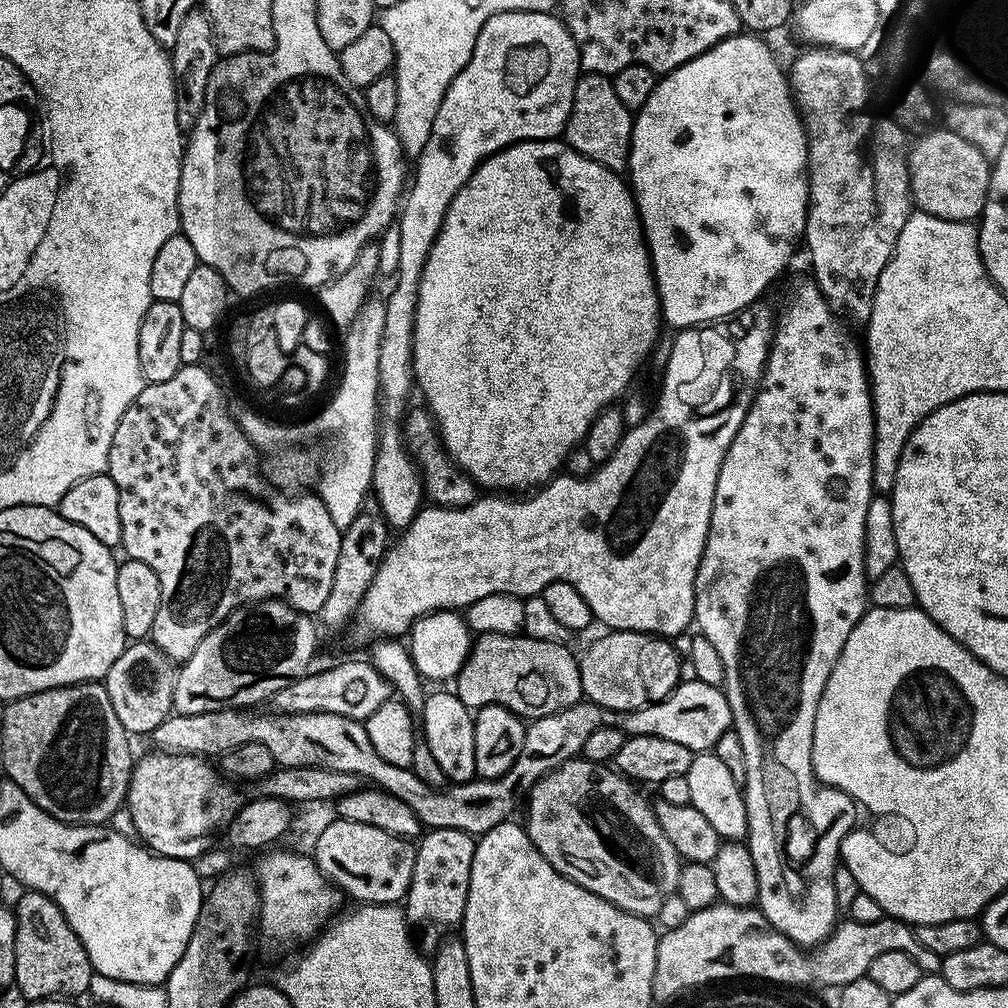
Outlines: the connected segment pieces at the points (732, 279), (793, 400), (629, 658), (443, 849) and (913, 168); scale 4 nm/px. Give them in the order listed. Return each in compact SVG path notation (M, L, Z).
M737 34L726 38L722 42L716 44L710 50L703 52L690 62L676 68L673 72L667 73L657 83L656 90L648 100L646 106L640 108L632 121L632 153L628 156L627 171L632 172L632 180L630 176L630 187L636 197L636 209L640 212L640 224L644 227L644 240L648 243L648 252L652 255L652 272L656 275L656 289L660 295L660 310L662 320L665 325L668 324L672 330L682 328L690 328L702 324L711 324L713 322L723 321L725 318L731 318L737 312L748 308L751 304L757 303L761 299L760 296L772 283L776 280L776 275L787 266L792 260L792 251L796 248L796 243L801 243L804 235L804 227L806 226L806 214L808 213L808 136L804 132L804 121L802 119L801 109L798 107L797 101L792 94L792 86L789 77L780 69L780 64L776 61L776 56L772 53L772 48L767 44L767 39L761 38L756 34Z
M815 283L800 284L796 293L788 300L784 313L779 313L778 323L772 333L772 342L768 350L768 361L764 364L762 387L756 393L754 402L738 430L722 466L718 470L718 486L714 490L714 502L708 527L708 541L696 571L696 614L694 624L699 635L710 638L714 650L722 658L724 671L724 697L730 702L732 728L742 738L742 750L746 753L746 782L742 785L746 814L748 815L748 834L746 843L754 858L754 870L758 870L758 907L766 919L786 934L794 943L801 946L815 946L824 941L838 923L838 909L834 898L834 874L840 860L840 844L844 837L853 831L858 813L858 805L851 796L836 788L821 786L812 769L812 743L814 742L814 714L818 710L818 698L830 678L830 670L850 638L850 630L858 626L864 617L869 603L869 581L864 574L863 536L866 526L867 507L874 497L872 487L872 447L874 446L874 414L872 413L872 389L868 383L868 366L865 353L856 345L856 340L844 329L845 321L836 309L828 305L828 299L820 293Z
M608 630L603 633L588 649L584 656L579 657L580 677L582 678L582 690L584 696L599 708L609 708L611 712L625 712L641 708L647 704L658 702L662 698L671 696L676 685L681 683L680 655L671 639L653 636L647 632L622 632L619 630Z
M434 828L425 831L415 845L414 874L406 897L408 927L424 954L435 953L461 927L470 890L470 866L474 862L476 840L462 830Z
M947 126L937 132L928 130L908 150L908 181L912 203L931 216L947 220L975 221L983 213L988 197L988 183L992 177L990 162L982 150L970 146L962 134L954 134Z

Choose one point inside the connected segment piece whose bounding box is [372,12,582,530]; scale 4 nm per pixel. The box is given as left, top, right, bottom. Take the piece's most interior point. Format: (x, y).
(520, 82)

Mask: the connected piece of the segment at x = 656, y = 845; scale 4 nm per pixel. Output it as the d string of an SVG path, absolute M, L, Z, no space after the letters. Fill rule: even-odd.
M583 758L567 760L553 772L547 772L528 793L526 831L532 845L563 876L630 914L656 918L666 898L676 895L682 861L670 838L662 834L655 807L650 800L648 804L647 798L639 790L633 781L608 764L596 764Z

